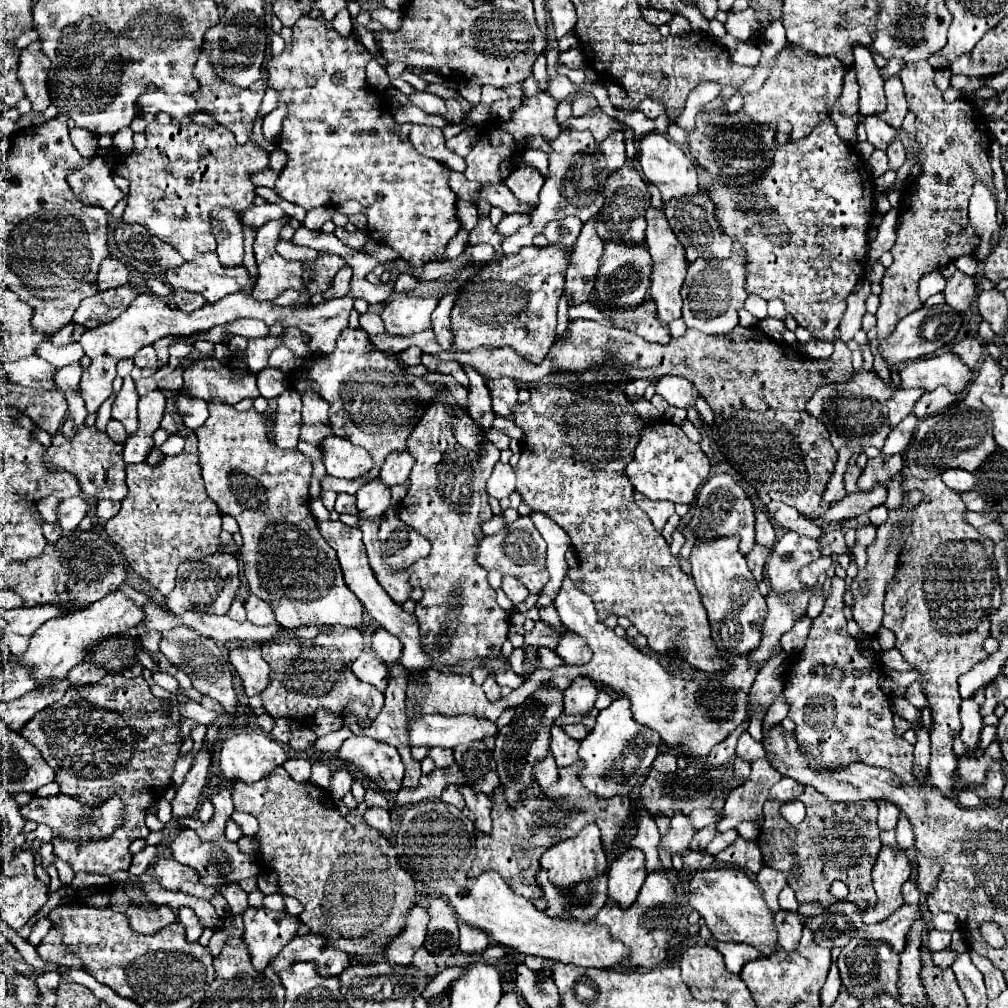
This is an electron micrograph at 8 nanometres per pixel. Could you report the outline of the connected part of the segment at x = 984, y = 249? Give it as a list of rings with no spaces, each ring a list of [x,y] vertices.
[[[974,185],[974,193],[970,197],[970,225],[976,229],[976,233],[982,237],[982,245],[976,251],[976,259],[988,257],[990,237],[998,229],[996,223],[996,203],[990,195],[990,189],[986,185]]]

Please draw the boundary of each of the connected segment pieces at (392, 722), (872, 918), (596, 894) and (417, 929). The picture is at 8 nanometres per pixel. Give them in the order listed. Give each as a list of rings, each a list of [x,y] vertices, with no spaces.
[[[396,663],[394,667],[390,667],[390,681],[388,681],[388,687],[384,691],[384,697],[386,697],[386,703],[384,703],[384,709],[380,711],[380,715],[374,719],[374,723],[368,727],[368,729],[362,729],[353,720],[352,717],[343,722],[343,726],[348,727],[355,735],[368,735],[376,741],[392,745],[398,749],[404,765],[406,765],[406,775],[404,775],[404,781],[402,781],[402,789],[412,789],[412,787],[418,787],[418,781],[422,777],[422,771],[420,771],[420,763],[412,759],[412,753],[410,753],[410,743],[408,743],[408,717],[406,717],[406,709],[404,709],[404,703],[406,703],[406,669],[404,665]]]
[[[882,845],[878,859],[872,867],[872,881],[878,895],[874,909],[862,913],[865,924],[874,924],[888,919],[902,903],[902,885],[910,879],[910,861],[902,849]]]
[[[544,869],[538,873],[538,887],[544,891],[548,901],[548,913],[550,917],[560,919],[578,919],[578,921],[590,921],[596,917],[596,913],[602,909],[602,905],[608,899],[608,883],[606,875],[594,877],[588,883],[580,883],[570,891],[572,901],[564,897],[554,885],[548,885],[548,875]]]
[[[414,905],[406,915],[406,927],[384,947],[384,957],[392,965],[410,965],[412,955],[422,947],[426,937],[428,913],[424,907]]]

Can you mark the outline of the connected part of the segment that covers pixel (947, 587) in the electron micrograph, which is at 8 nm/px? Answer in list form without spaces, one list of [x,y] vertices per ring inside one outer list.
[[[908,477],[904,481],[904,497],[908,491],[920,489],[930,497],[930,503],[920,503],[912,511],[912,533],[902,549],[896,583],[886,591],[884,601],[884,621],[882,625],[896,635],[896,649],[902,653],[904,661],[912,665],[914,671],[920,673],[922,693],[928,699],[928,707],[932,711],[932,759],[930,759],[930,783],[938,789],[944,797],[950,797],[954,791],[954,771],[958,765],[958,757],[952,751],[952,741],[962,729],[960,721],[960,704],[962,698],[958,691],[958,678],[972,665],[984,661],[988,653],[984,651],[982,643],[988,637],[990,617],[1000,607],[1000,583],[996,573],[996,559],[994,559],[994,543],[980,535],[972,525],[968,525],[962,517],[966,511],[964,501],[958,493],[948,489],[940,477],[934,479],[916,479]]]

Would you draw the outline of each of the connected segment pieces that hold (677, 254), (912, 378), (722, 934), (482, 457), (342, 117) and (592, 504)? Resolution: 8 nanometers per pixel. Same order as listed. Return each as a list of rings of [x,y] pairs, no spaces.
[[[649,207],[646,211],[646,245],[650,249],[652,261],[654,261],[654,271],[652,271],[652,287],[650,287],[650,295],[656,301],[658,307],[658,319],[662,319],[664,323],[678,319],[682,315],[682,283],[684,283],[684,269],[686,269],[686,255],[684,255],[684,247],[680,245],[680,241],[676,239],[676,235],[672,233],[666,217],[662,211],[656,211],[655,208]]]
[[[948,349],[942,355],[912,361],[900,371],[904,389],[922,387],[926,391],[932,391],[938,385],[944,385],[952,393],[964,391],[966,385],[972,381],[972,375],[972,369]]]
[[[722,867],[696,871],[690,881],[690,905],[704,917],[706,927],[712,931],[716,941],[748,943],[762,955],[770,955],[776,951],[778,933],[774,927],[772,911],[762,899],[758,885],[746,873],[742,873],[742,869]]]
[[[444,395],[434,401],[422,421],[414,427],[410,439],[408,439],[408,451],[414,455],[416,463],[410,475],[410,487],[406,497],[396,505],[400,521],[410,525],[414,531],[424,535],[430,543],[430,555],[416,561],[408,569],[408,583],[412,587],[420,587],[424,591],[424,599],[416,605],[416,621],[420,627],[422,637],[422,649],[432,657],[432,661],[440,665],[456,665],[460,661],[476,659],[476,657],[498,657],[502,643],[508,639],[510,619],[504,609],[496,603],[496,591],[488,585],[484,567],[476,561],[476,547],[482,533],[482,523],[492,519],[492,511],[488,505],[488,493],[486,493],[486,481],[492,473],[492,467],[500,459],[500,451],[488,441],[482,445],[482,453],[472,453],[464,449],[452,435],[450,429],[450,413],[448,407],[442,405]]]
[[[304,15],[298,19],[298,23],[292,27],[292,43],[284,47],[284,51],[276,57],[272,57],[266,65],[266,71],[268,71],[268,77],[266,77],[266,85],[274,91],[280,93],[280,105],[286,107],[286,117],[282,121],[282,133],[280,137],[276,139],[276,145],[278,149],[282,149],[286,155],[288,155],[288,163],[286,167],[282,169],[282,173],[278,175],[278,181],[276,181],[276,193],[290,201],[292,205],[300,205],[304,207],[306,211],[314,209],[314,207],[336,207],[348,199],[354,199],[362,205],[362,213],[366,215],[368,219],[368,235],[376,241],[376,243],[382,243],[382,245],[390,245],[392,249],[398,251],[398,255],[410,263],[412,269],[422,269],[422,265],[430,263],[430,261],[444,261],[444,251],[446,251],[446,245],[450,243],[450,239],[458,233],[460,229],[460,221],[456,217],[456,193],[450,189],[448,185],[448,179],[450,179],[450,169],[446,165],[442,165],[440,161],[436,159],[428,159],[424,155],[420,155],[412,143],[408,139],[400,139],[400,125],[396,123],[394,115],[392,115],[392,109],[390,105],[384,101],[384,97],[380,97],[368,83],[366,83],[366,65],[368,61],[372,59],[372,55],[366,51],[366,47],[351,34],[347,37],[338,35],[336,31],[328,29],[322,21],[316,21],[312,19],[310,15]]]
[[[594,371],[594,379],[596,381],[592,385],[612,385],[612,391],[596,389],[574,393],[572,389],[542,389],[542,395],[530,395],[528,403],[516,405],[514,423],[524,429],[522,457],[514,469],[516,491],[528,505],[532,505],[534,511],[546,513],[568,533],[572,545],[576,547],[578,565],[584,571],[582,581],[576,583],[576,587],[590,595],[600,619],[606,619],[608,615],[626,615],[634,627],[648,637],[650,651],[676,653],[680,659],[706,673],[728,671],[730,663],[716,651],[710,637],[706,609],[692,577],[680,569],[678,557],[670,553],[666,539],[652,527],[648,515],[634,503],[632,483],[624,477],[624,465],[636,449],[644,421],[628,403],[622,389],[610,381],[608,373]]]

